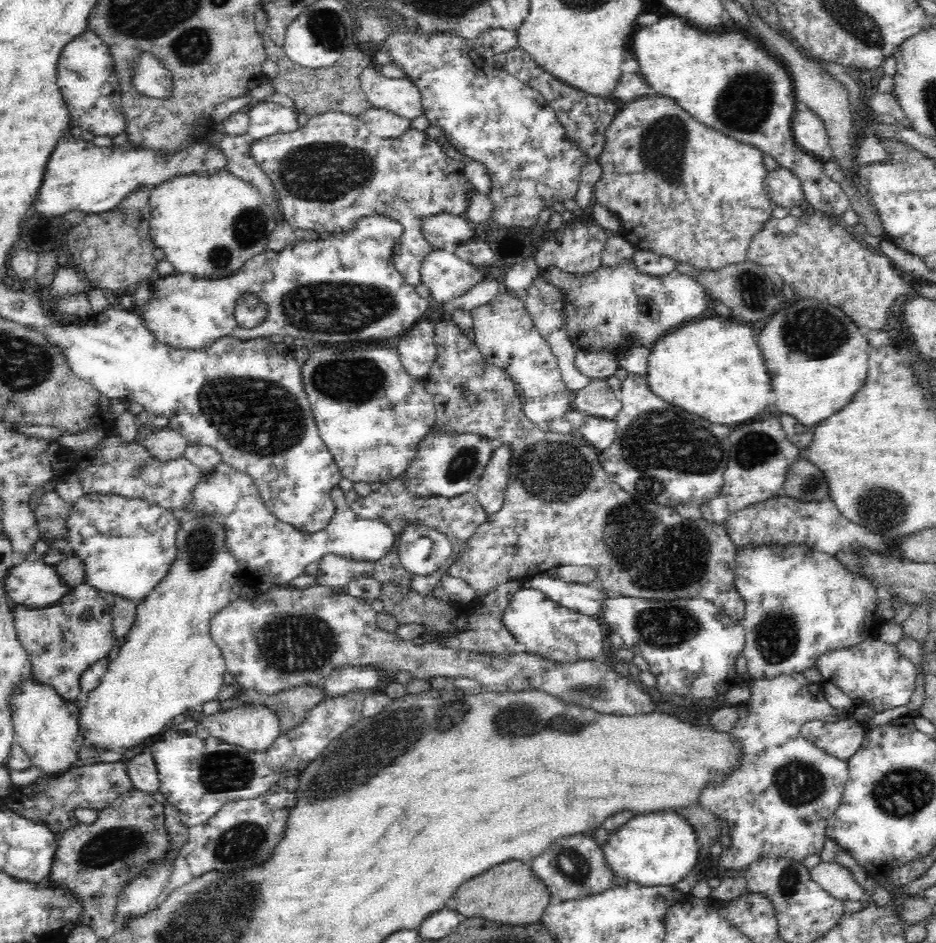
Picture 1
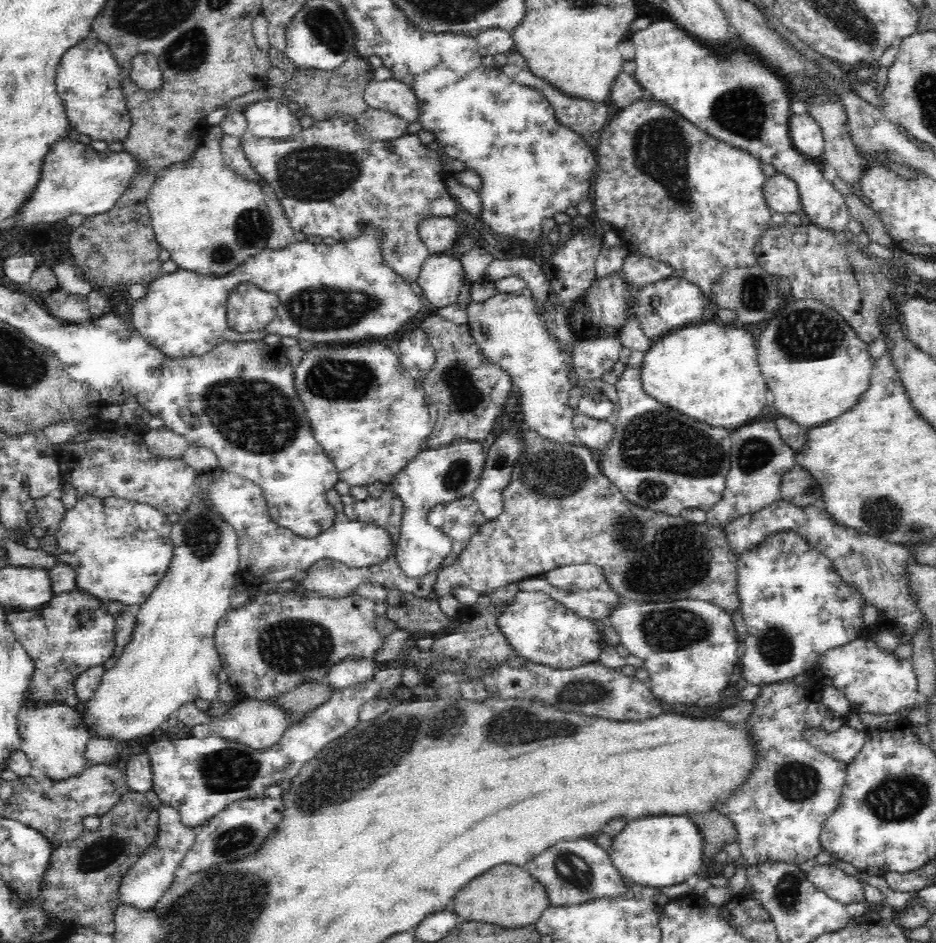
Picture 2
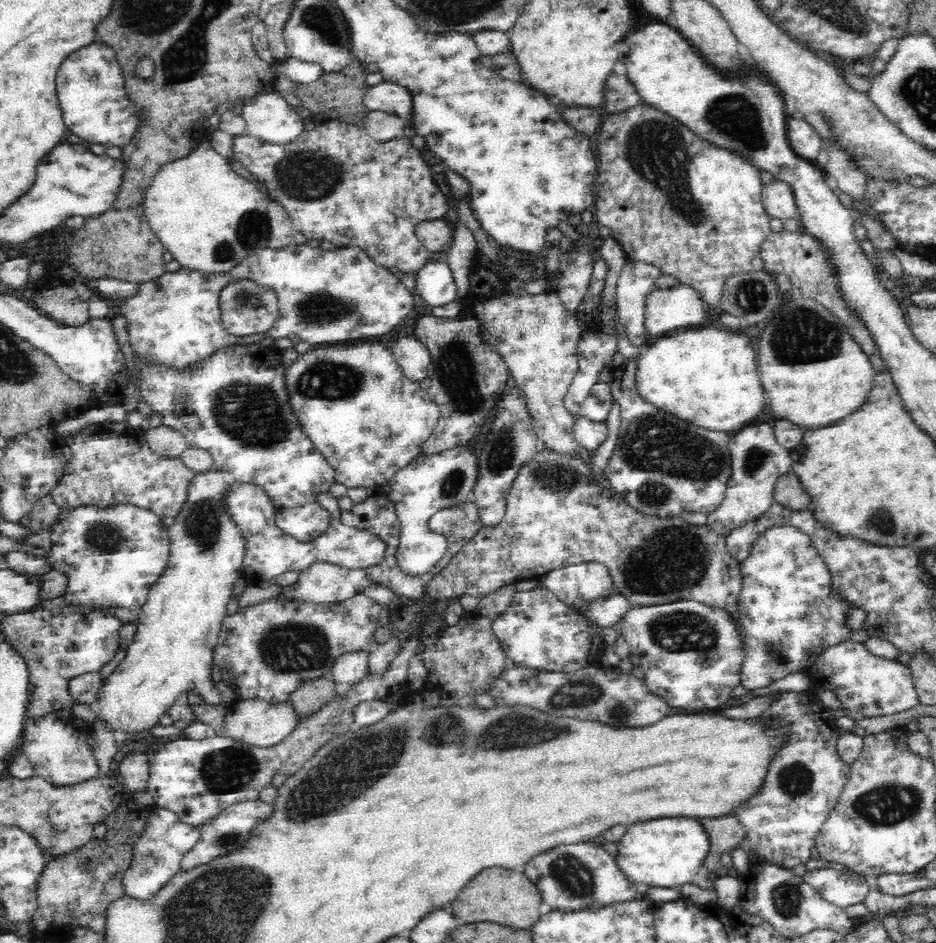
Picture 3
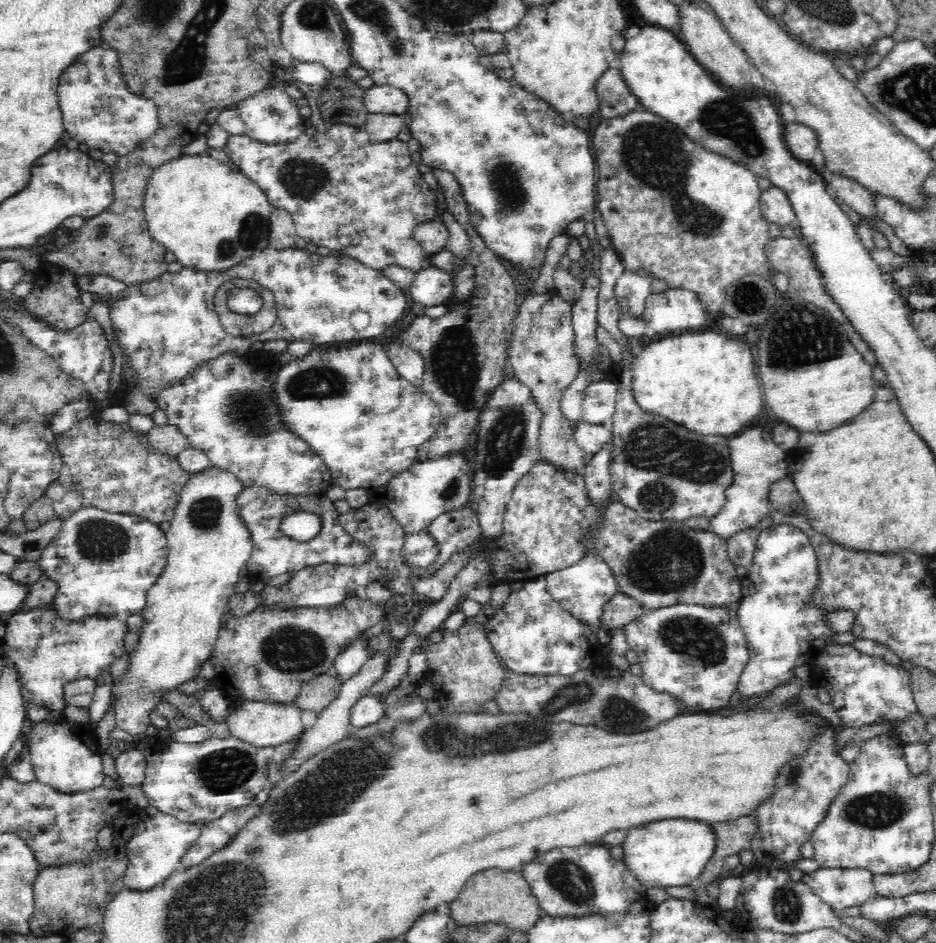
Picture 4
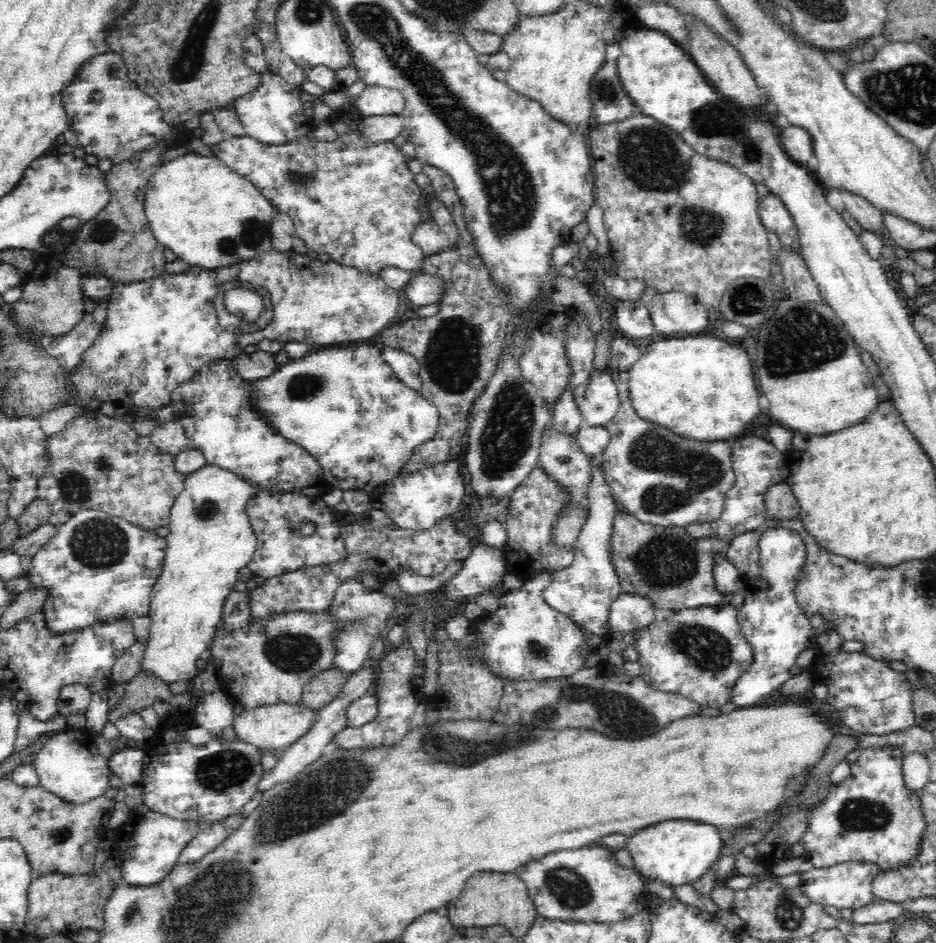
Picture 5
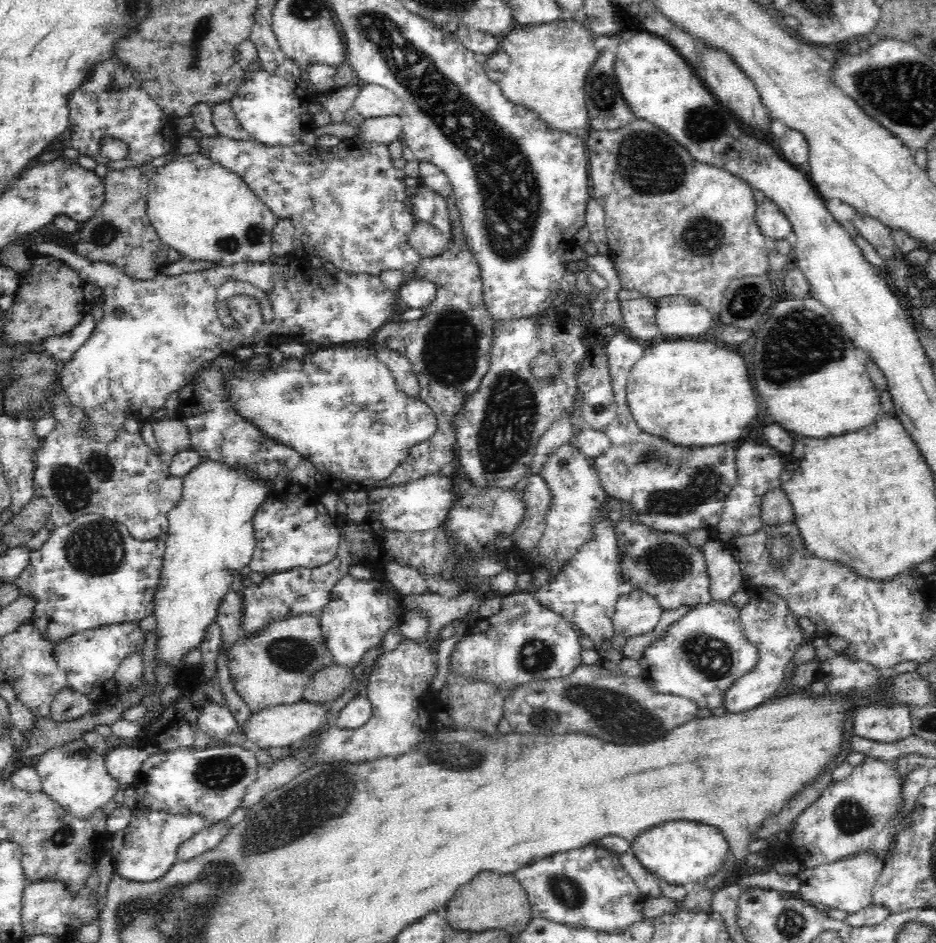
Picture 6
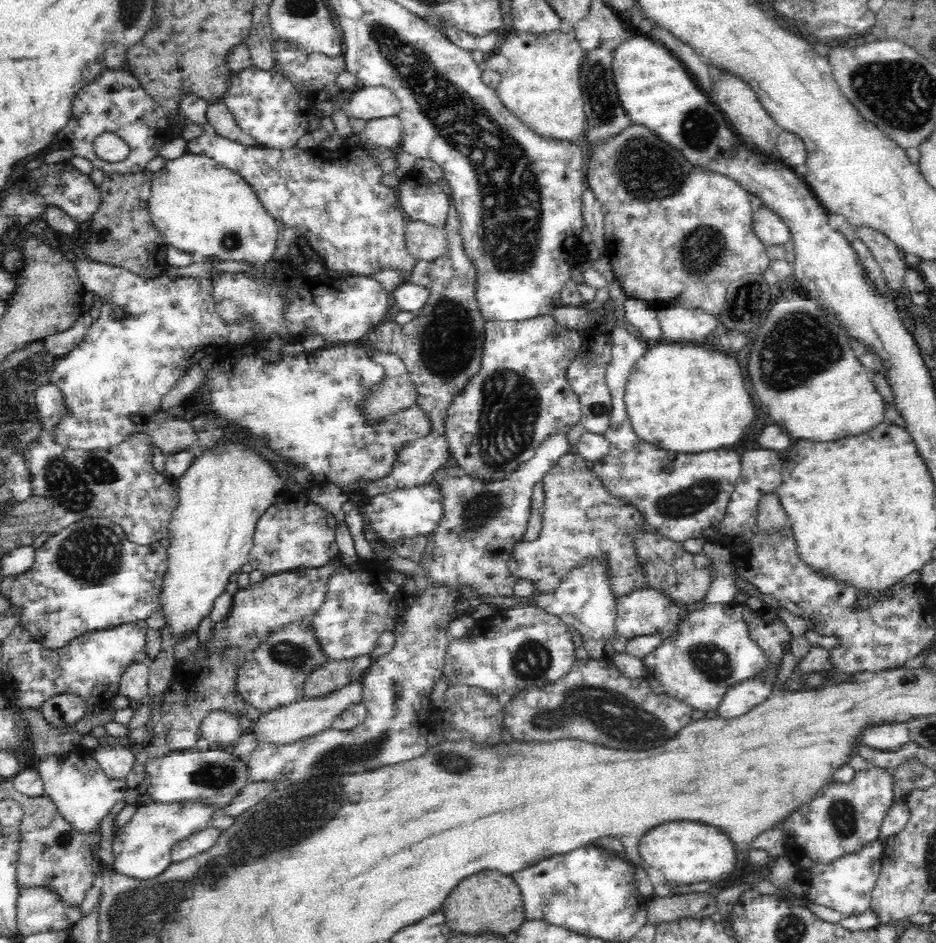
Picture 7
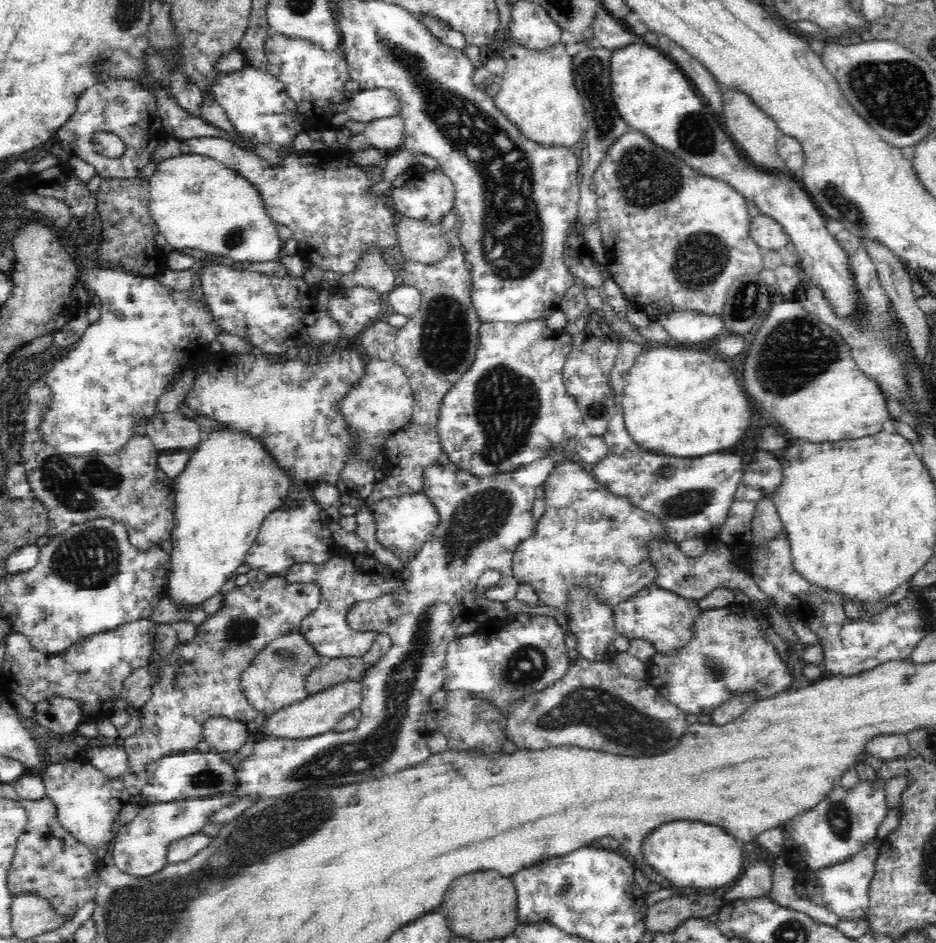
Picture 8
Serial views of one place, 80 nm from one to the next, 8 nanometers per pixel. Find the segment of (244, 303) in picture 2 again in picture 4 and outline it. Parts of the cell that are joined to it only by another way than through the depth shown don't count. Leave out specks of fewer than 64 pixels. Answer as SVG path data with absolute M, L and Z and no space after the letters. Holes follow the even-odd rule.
M226 281L216 292L214 298L214 308L219 316L221 325L234 336L249 337L266 332L274 326L278 318L278 307L274 293L267 288L258 288L261 293L263 305L257 313L248 315L248 313L237 313L228 307L228 292L234 287L234 284L251 285L242 281Z

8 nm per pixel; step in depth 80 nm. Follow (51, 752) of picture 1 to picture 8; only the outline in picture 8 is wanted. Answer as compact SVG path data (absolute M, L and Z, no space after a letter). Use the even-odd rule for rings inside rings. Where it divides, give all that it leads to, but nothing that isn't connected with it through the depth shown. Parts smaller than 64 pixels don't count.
M84 752L71 760L48 761L43 766L41 777L44 779L46 797L50 798L57 808L58 820L64 828L74 833L76 839L96 847L98 857L110 850L114 832L112 823L118 812L129 803L131 795L120 779L111 779L88 762Z

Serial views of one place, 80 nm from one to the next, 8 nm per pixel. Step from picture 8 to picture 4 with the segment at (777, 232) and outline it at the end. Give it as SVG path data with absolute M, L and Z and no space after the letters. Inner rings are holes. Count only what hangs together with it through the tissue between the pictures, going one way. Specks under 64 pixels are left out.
M770 185L768 190L761 192L760 208L771 224L798 226L798 217L788 199L788 193L780 186Z

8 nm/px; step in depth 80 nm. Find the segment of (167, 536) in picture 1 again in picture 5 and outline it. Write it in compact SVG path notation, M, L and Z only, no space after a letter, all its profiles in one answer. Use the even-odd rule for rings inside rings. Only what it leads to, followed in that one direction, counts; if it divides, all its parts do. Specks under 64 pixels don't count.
M87 508L58 525L56 536L40 552L36 552L30 567L22 575L28 578L30 586L50 589L42 612L46 615L46 623L54 631L69 631L94 621L130 620L148 614L150 591L162 572L166 548L166 537L158 536L156 531L134 524L126 517Z

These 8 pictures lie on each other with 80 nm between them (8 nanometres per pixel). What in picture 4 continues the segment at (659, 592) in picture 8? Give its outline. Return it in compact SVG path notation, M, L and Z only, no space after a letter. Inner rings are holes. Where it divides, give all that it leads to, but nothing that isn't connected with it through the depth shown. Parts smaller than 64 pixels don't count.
M618 591L602 605L599 624L601 628L607 630L621 628L628 621L635 619L643 610L644 608L637 604L636 600Z

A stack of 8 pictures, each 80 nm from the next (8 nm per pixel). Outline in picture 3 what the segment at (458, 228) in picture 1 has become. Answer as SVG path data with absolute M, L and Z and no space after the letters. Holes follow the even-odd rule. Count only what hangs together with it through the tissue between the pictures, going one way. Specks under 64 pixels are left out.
M446 219L426 220L416 227L416 236L422 241L422 246L434 256L442 256L449 243L452 242L454 227Z

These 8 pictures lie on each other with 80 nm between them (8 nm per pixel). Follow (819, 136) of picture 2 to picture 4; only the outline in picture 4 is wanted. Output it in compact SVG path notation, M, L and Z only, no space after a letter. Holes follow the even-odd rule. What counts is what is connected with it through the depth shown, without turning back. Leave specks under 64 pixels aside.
M798 121L785 124L784 140L796 159L809 162L819 148L818 135L814 129Z

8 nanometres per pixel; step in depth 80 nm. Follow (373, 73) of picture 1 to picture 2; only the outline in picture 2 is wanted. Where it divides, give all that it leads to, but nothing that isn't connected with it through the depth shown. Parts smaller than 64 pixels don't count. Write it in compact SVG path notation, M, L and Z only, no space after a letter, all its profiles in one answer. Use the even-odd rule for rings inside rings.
M371 76L366 82L365 101L370 108L391 112L409 123L418 120L418 97L413 86L400 80L377 80Z

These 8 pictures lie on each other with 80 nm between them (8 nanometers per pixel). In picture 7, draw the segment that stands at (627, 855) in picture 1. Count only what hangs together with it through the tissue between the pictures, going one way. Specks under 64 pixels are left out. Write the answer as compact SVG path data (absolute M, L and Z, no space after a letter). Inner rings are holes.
M677 820L652 828L638 840L641 862L656 868L664 875L664 883L671 886L699 882L722 882L734 872L736 852L732 841L721 830L709 824Z

